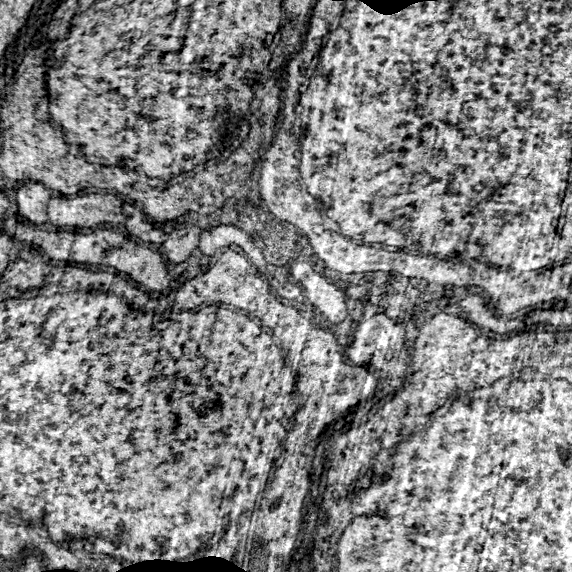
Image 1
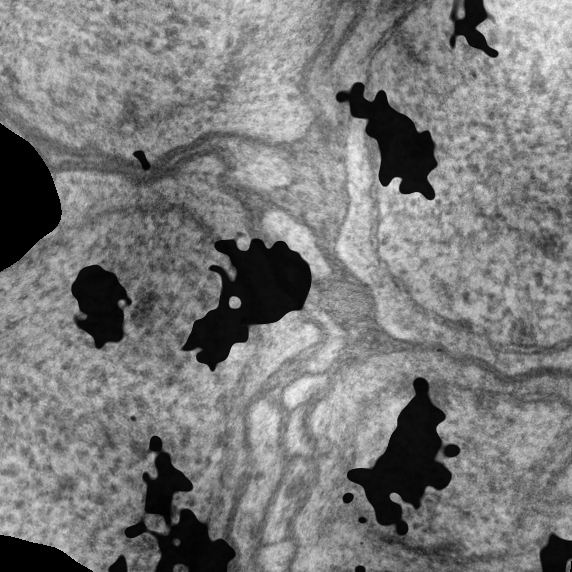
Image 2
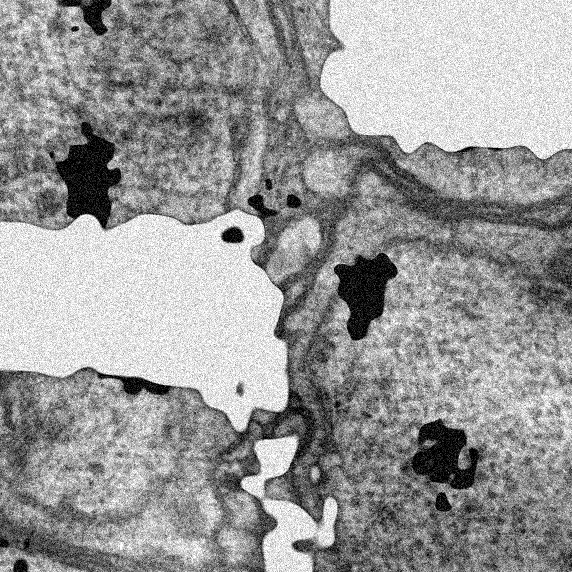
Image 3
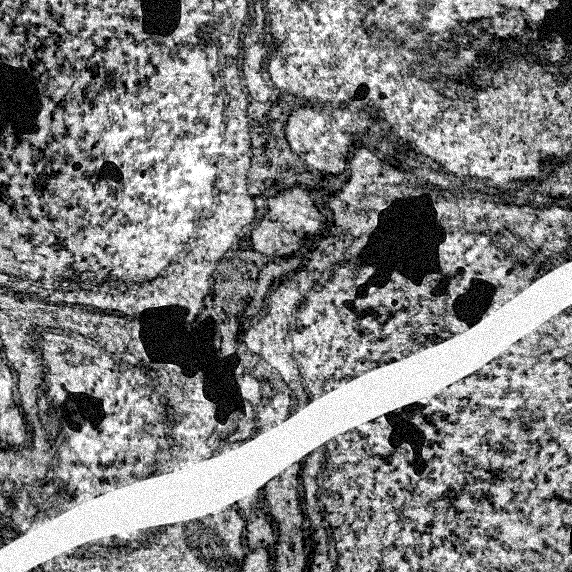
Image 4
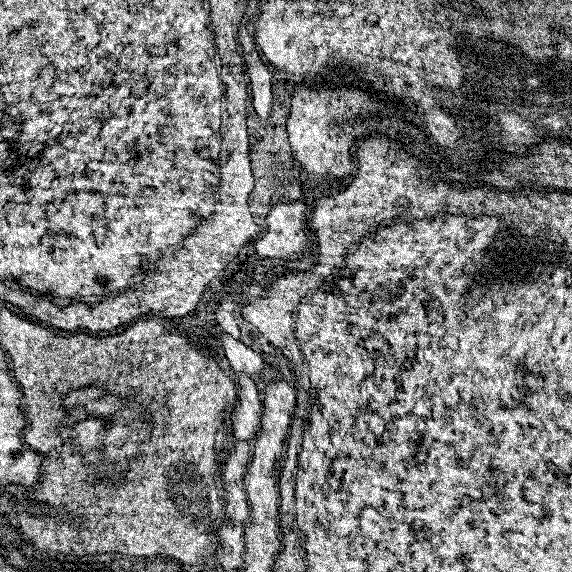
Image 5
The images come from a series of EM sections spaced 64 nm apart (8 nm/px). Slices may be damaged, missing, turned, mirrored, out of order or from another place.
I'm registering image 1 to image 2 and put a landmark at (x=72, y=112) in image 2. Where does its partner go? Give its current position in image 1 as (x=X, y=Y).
(x=350, y=539)

